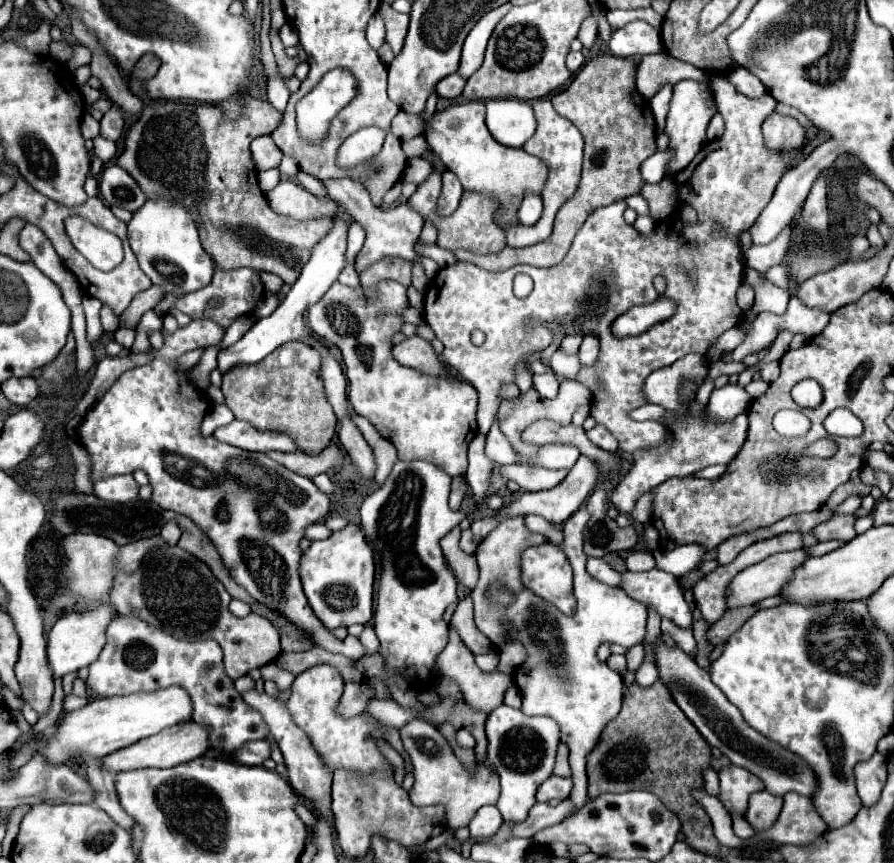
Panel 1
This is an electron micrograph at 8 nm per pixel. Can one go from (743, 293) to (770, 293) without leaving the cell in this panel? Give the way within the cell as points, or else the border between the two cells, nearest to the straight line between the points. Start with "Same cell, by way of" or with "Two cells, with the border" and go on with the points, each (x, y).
Two cells, with the border (743, 283), (751, 286), (751, 288), (754, 289), (755, 294), (753, 308), (751, 309), (751, 311), (747, 311), (745, 313)

